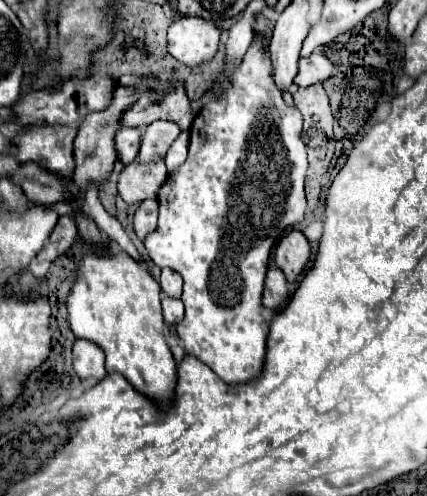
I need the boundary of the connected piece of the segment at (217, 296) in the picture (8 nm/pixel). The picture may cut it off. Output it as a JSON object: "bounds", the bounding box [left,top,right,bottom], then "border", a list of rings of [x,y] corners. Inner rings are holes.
{"bounds":[144,36,308,384],"border":[[[256,36],[240,68],[232,74],[232,86],[226,96],[196,114],[190,128],[188,158],[160,188],[158,228],[144,240],[154,264],[168,266],[184,278],[182,302],[186,306],[186,316],[176,326],[176,332],[186,352],[204,360],[204,364],[228,384],[256,380],[264,368],[270,324],[262,316],[262,292],[268,260],[280,234],[288,226],[302,222],[306,214],[304,178],[308,160],[300,134],[302,114],[286,106],[282,92],[274,86],[268,44],[262,44]]]}

